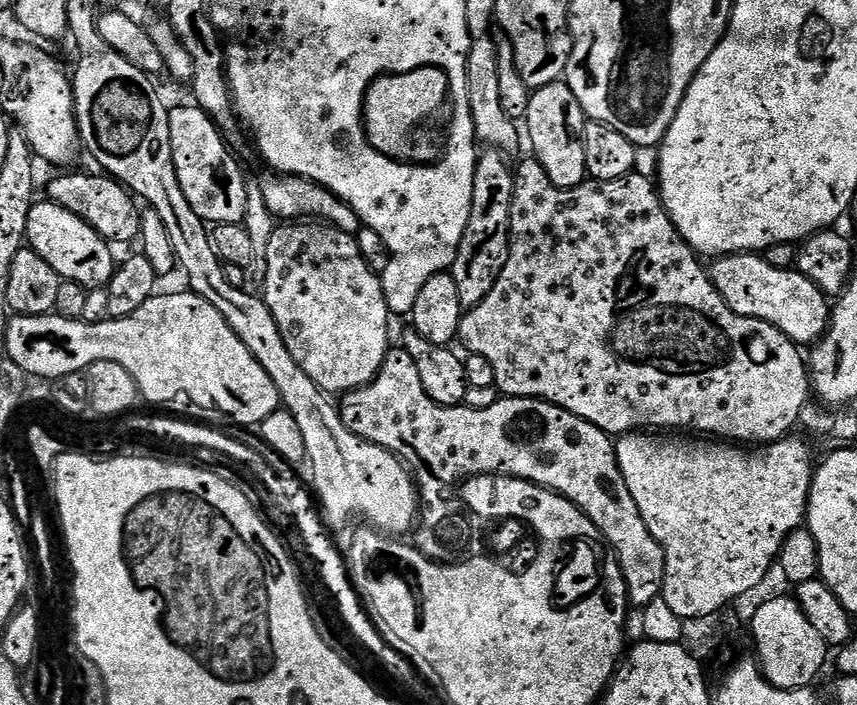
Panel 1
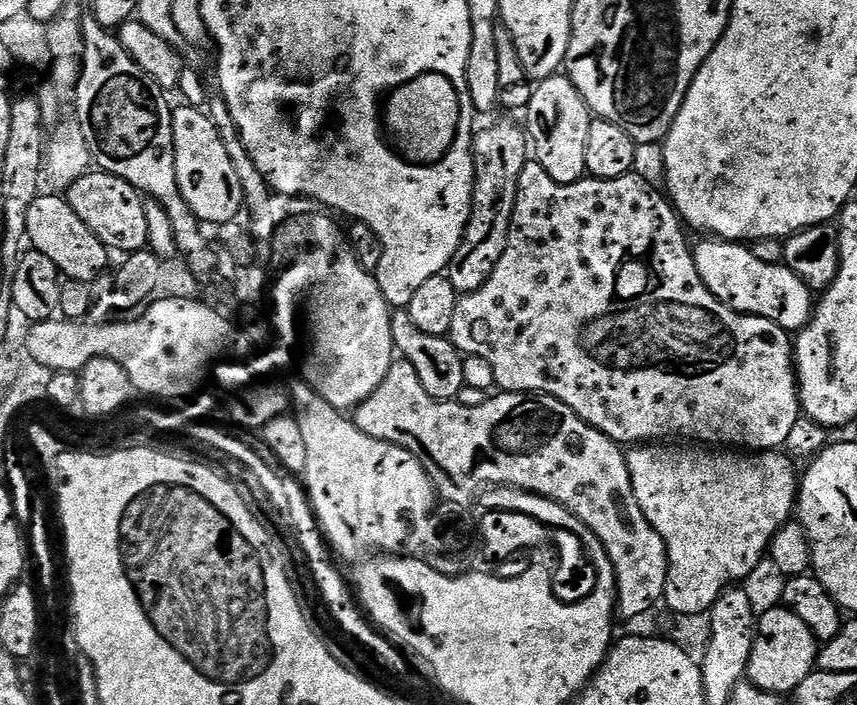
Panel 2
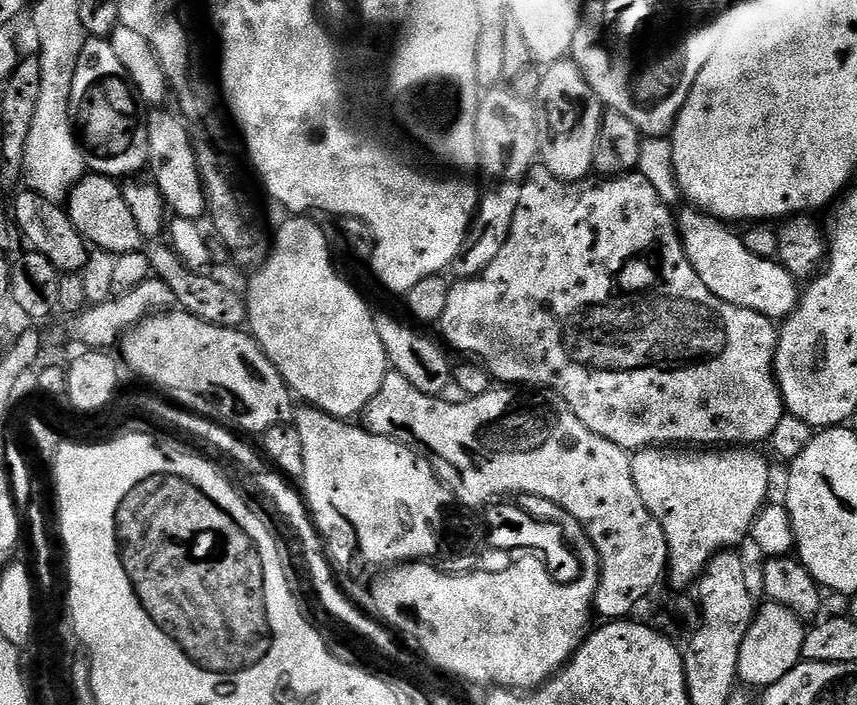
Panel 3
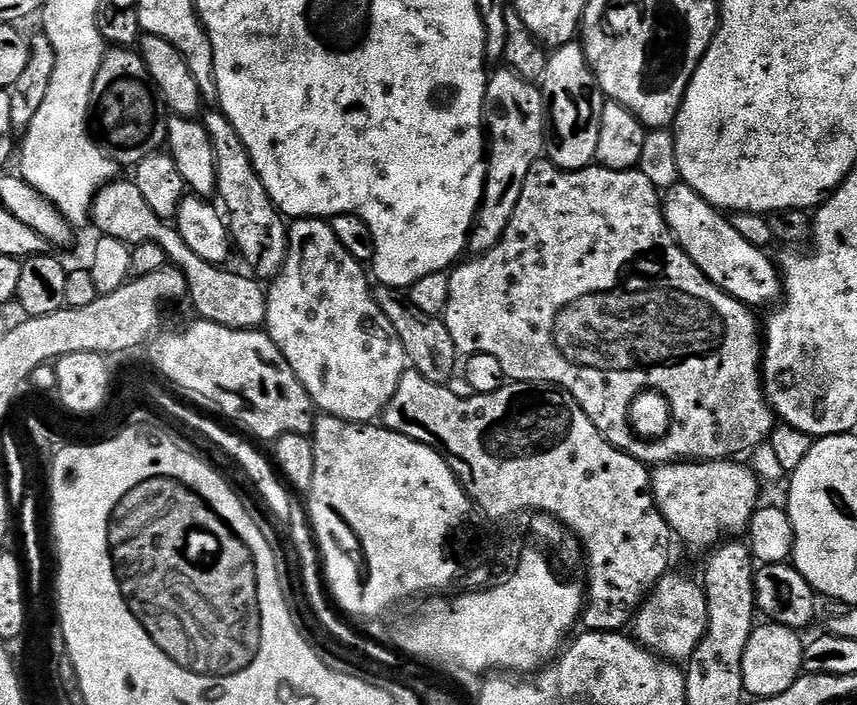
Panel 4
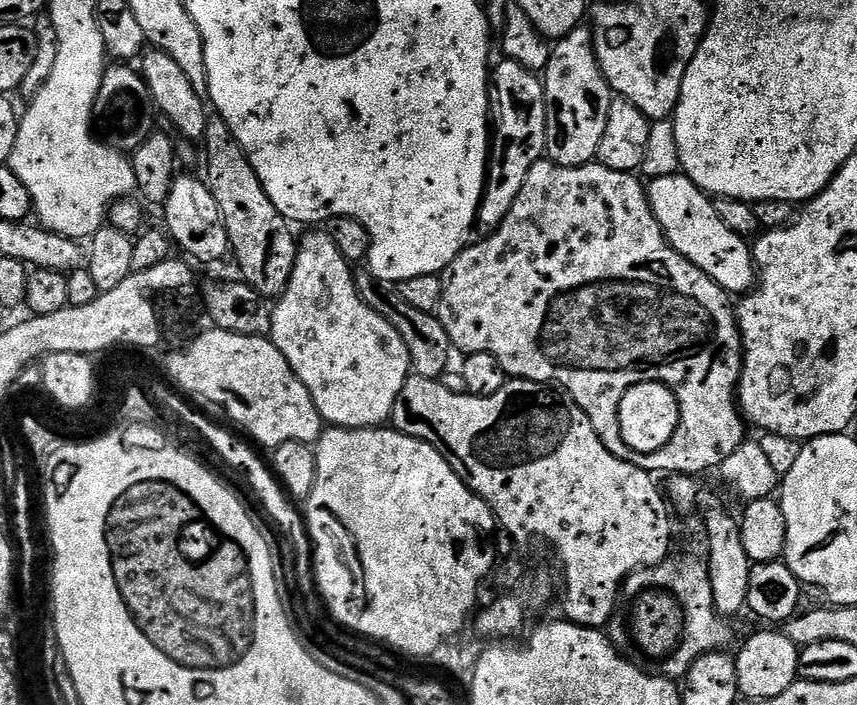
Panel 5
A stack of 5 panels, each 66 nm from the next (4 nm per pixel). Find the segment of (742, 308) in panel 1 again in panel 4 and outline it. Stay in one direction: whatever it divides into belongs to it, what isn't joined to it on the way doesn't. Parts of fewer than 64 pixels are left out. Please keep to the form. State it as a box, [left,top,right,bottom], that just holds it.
[662,182,782,306]

